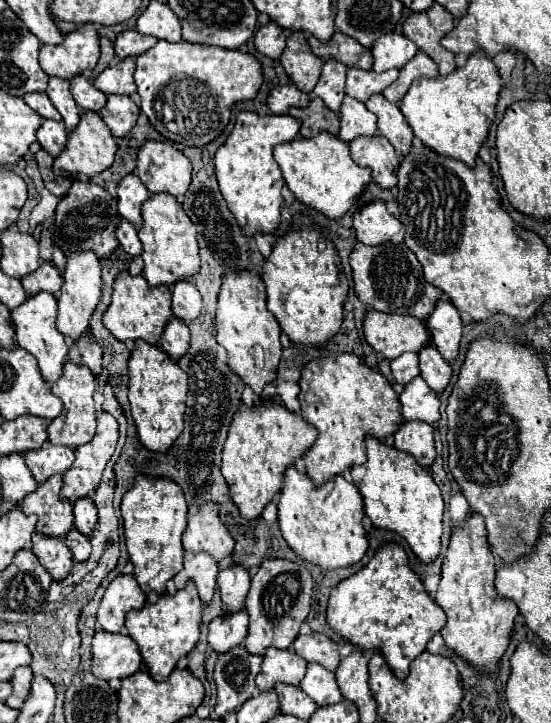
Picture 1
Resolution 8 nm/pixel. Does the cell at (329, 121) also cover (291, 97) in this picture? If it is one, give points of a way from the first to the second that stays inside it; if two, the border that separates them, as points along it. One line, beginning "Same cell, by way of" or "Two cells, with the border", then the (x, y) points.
Two cells, with the border (288, 113), (288, 111), (292, 107), (306, 108), (309, 105), (311, 96)

